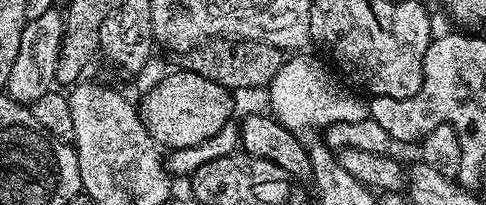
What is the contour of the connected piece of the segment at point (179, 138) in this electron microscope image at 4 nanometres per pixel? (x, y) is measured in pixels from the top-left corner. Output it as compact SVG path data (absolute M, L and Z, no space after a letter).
M181 69L175 73L165 76L157 85L153 86L143 97L137 108L139 116L143 121L143 126L149 131L150 137L156 144L166 150L180 149L181 147L191 147L201 143L204 139L209 139L221 131L221 127L230 124L232 113L235 107L234 94L220 84L213 83L211 79L197 75L188 69Z

